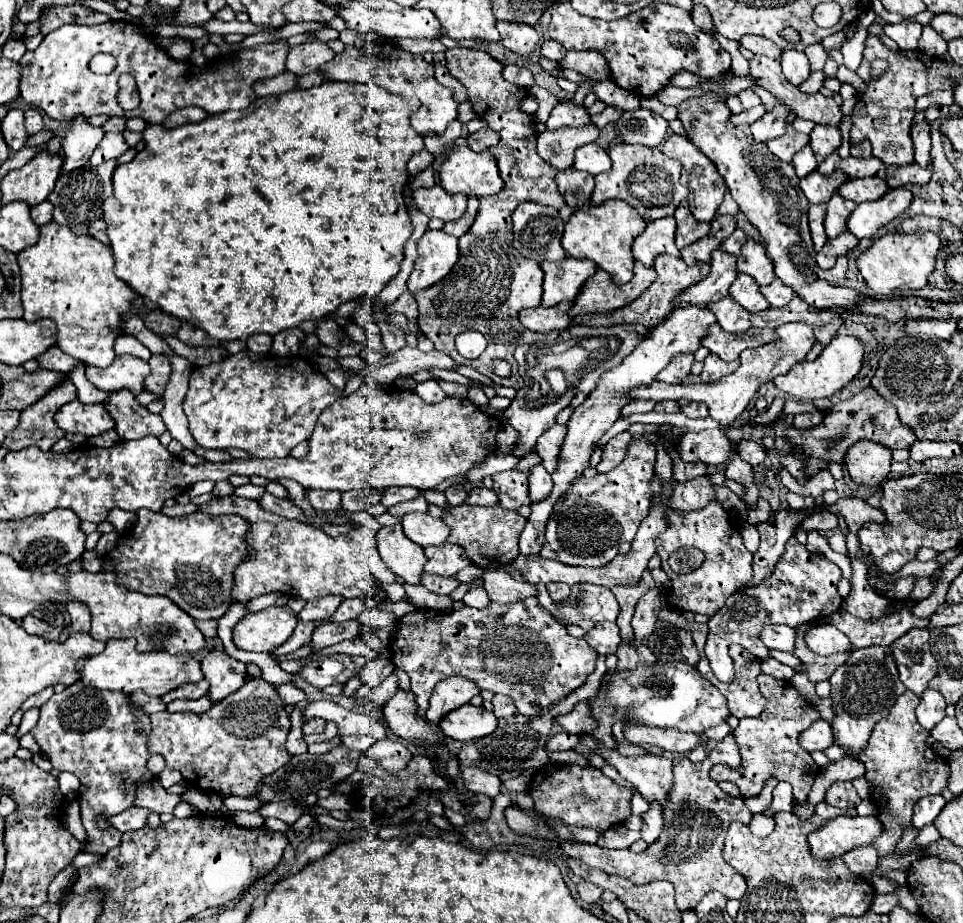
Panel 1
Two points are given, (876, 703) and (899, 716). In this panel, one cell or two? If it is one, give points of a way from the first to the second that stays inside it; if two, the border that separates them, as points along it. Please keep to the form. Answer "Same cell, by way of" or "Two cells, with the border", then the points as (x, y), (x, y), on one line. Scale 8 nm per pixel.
Two cells, with the border (861, 761), (860, 756), (868, 745), (868, 740), (876, 724), (888, 717), (892, 706), (896, 704), (896, 700), (907, 691)

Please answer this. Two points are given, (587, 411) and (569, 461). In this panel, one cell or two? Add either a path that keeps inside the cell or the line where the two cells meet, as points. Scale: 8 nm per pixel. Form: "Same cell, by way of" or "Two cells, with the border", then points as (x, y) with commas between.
Same cell, by way of (575, 436)

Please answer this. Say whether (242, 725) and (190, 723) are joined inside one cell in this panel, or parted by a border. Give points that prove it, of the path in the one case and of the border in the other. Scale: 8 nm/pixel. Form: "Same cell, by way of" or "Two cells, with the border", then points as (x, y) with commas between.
Same cell, by way of (216, 721)

